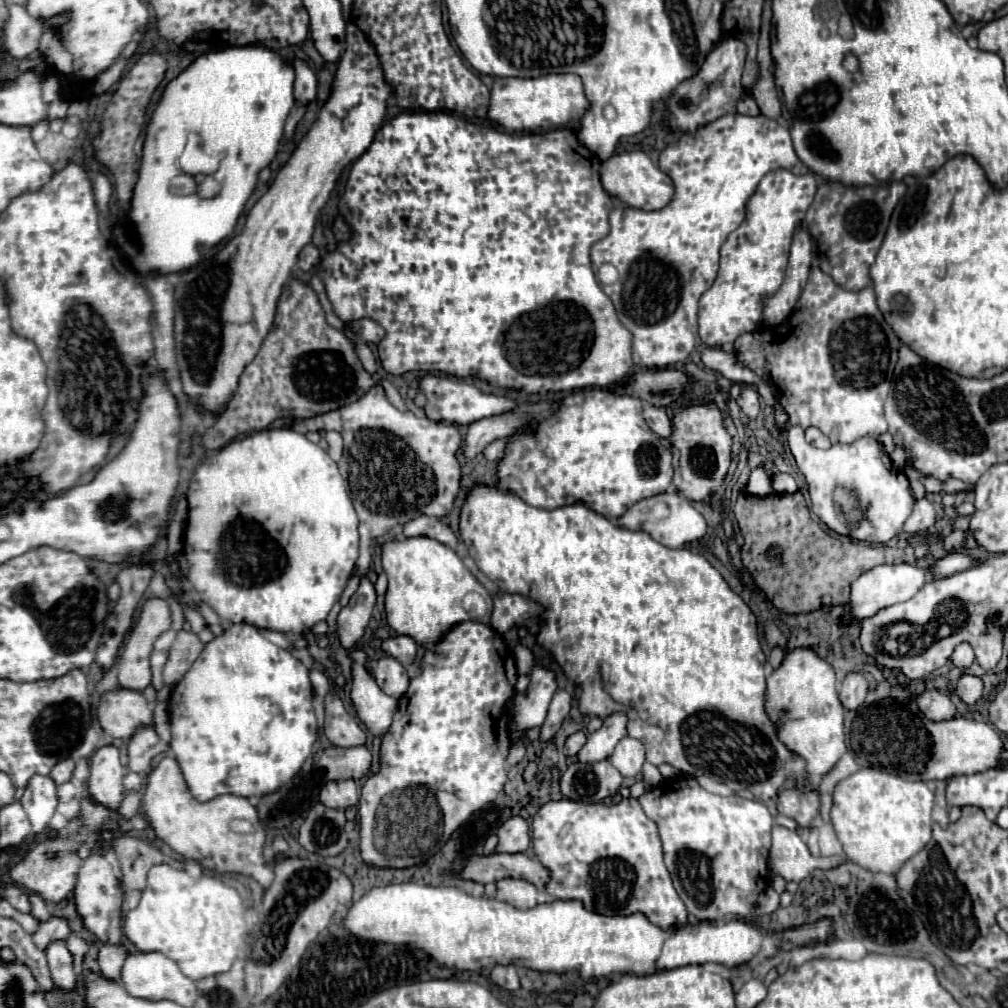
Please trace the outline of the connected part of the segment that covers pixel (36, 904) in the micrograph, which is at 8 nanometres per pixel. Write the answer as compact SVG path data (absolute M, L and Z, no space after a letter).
M29 894L29 902L31 902L31 914L37 918L37 920L47 920L51 914L45 906L45 902L37 896L37 894Z

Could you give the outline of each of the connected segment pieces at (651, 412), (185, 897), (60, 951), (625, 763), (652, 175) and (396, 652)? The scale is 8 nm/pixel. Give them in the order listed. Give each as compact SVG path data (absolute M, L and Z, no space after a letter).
M645 406L645 408L643 408L643 418L645 418L645 422L649 424L649 428L651 428L655 434L659 434L659 436L663 436L663 438L669 438L669 434L671 434L671 420L669 420L665 408Z
M153 866L143 896L123 924L125 936L141 952L163 952L179 962L183 974L193 980L227 972L247 936L245 904L239 892L217 876L189 876L173 866Z
M55 940L47 948L47 960L53 984L61 990L75 990L77 974L73 970L73 954L67 948L65 940Z
M627 736L615 746L615 752L609 756L609 760L623 776L635 778L645 762L645 746L639 740Z
M621 152L611 156L601 164L601 184L609 196L619 198L627 206L641 208L641 210L659 210L663 208L673 196L673 182L663 174L647 154L643 152Z
M391 636L391 638L383 640L381 648L383 648L389 656L397 658L399 662L403 662L403 666L407 666L409 662L413 662L413 658L415 658L415 654L417 654L417 644L415 644L415 640L409 638L409 636Z

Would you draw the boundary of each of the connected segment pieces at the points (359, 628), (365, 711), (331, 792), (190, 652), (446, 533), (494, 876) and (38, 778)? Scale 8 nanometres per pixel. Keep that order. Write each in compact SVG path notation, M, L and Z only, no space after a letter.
M363 578L359 590L351 596L349 604L341 608L341 614L337 618L337 626L339 626L337 632L345 648L351 648L363 636L371 620L375 600L377 600L377 594L375 594L373 584L367 578Z
M353 652L353 688L351 688L351 700L355 706L357 716L367 726L367 730L373 736L385 736L391 726L391 716L397 708L397 700L387 696L367 674L367 654L365 652Z
M353 780L327 782L321 788L321 802L335 810L345 810L349 806L355 806L359 802L359 792L355 782Z
M179 630L175 642L171 644L169 662L165 664L165 670L163 670L165 684L175 686L185 676L185 672L191 668L191 664L197 660L197 656L203 652L203 648L205 646L197 638L197 634Z
M419 516L405 524L405 536L429 536L443 542L449 548L457 548L459 540L455 532L435 516Z
M471 854L465 860L465 866L459 874L465 880L473 880L479 884L497 882L501 878L523 878L533 882L535 886L545 886L549 874L539 866L537 860L529 858L527 854Z
M35 774L29 782L27 788L21 796L23 810L33 826L33 832L39 834L47 830L47 824L55 812L57 806L57 792L55 792L55 782L49 776Z

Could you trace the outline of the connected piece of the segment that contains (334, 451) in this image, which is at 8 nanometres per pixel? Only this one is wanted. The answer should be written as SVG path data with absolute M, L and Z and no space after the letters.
M327 432L325 440L329 444L329 448L327 448L329 456L337 462L341 458L341 454L343 454L343 438L341 438L341 434L339 432Z

